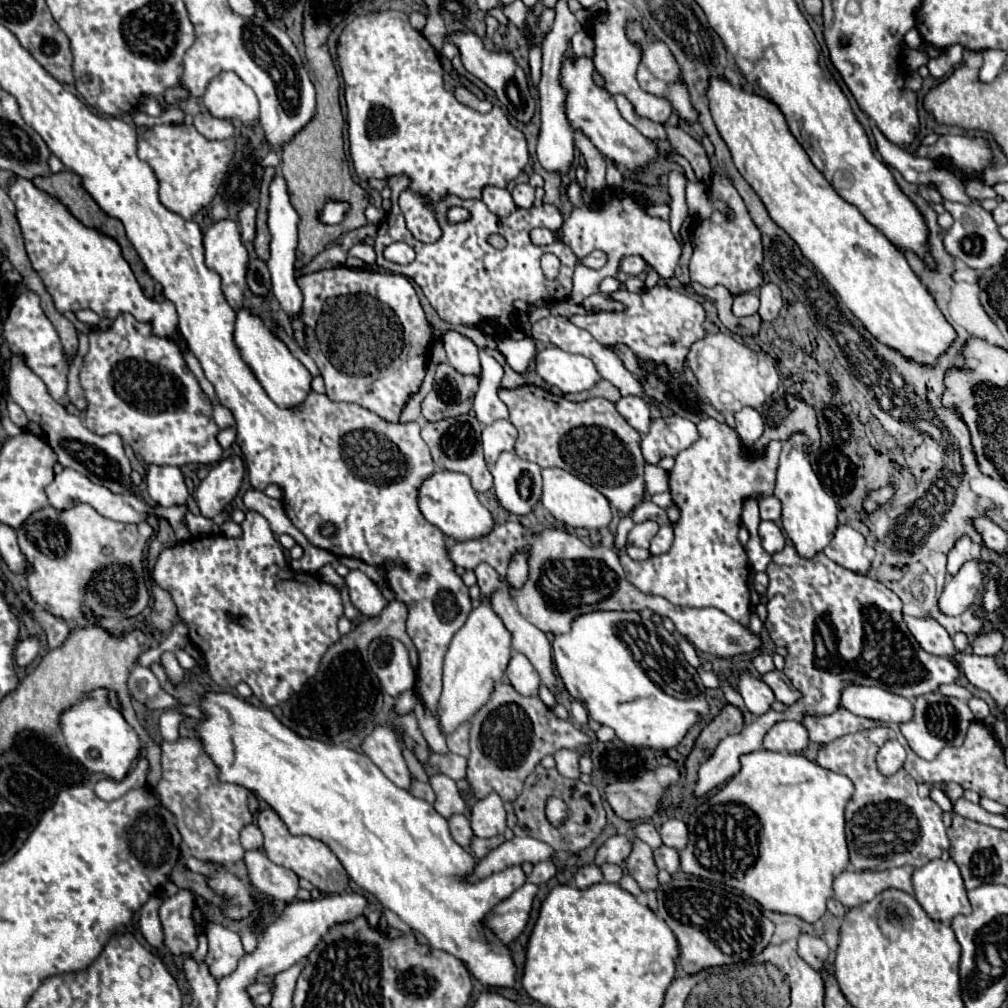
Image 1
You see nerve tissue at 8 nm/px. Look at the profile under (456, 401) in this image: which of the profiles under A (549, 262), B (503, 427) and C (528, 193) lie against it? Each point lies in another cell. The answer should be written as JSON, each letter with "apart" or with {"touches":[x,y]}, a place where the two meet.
{"A":"apart","B":"apart","C":"apart"}

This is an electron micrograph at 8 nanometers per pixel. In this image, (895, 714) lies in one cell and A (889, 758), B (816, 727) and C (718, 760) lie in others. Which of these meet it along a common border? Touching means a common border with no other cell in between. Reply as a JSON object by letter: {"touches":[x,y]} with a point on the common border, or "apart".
{"A":"apart","B":{"touches":[868,717]},"C":{"touches":[874,686]}}

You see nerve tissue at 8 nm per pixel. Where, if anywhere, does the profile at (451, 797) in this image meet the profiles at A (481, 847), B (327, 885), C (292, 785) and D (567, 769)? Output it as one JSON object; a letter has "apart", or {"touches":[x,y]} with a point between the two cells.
{"A":"apart","B":"apart","C":{"touches":[438,813]},"D":"apart"}

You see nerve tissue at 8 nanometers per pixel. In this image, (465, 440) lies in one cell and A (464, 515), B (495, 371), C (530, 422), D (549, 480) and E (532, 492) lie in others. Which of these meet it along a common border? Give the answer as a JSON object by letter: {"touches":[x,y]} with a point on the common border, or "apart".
{"A":{"touches":[464,474]},"B":{"touches":[477,419]},"C":"apart","D":"apart","E":{"touches":[492,477]}}

